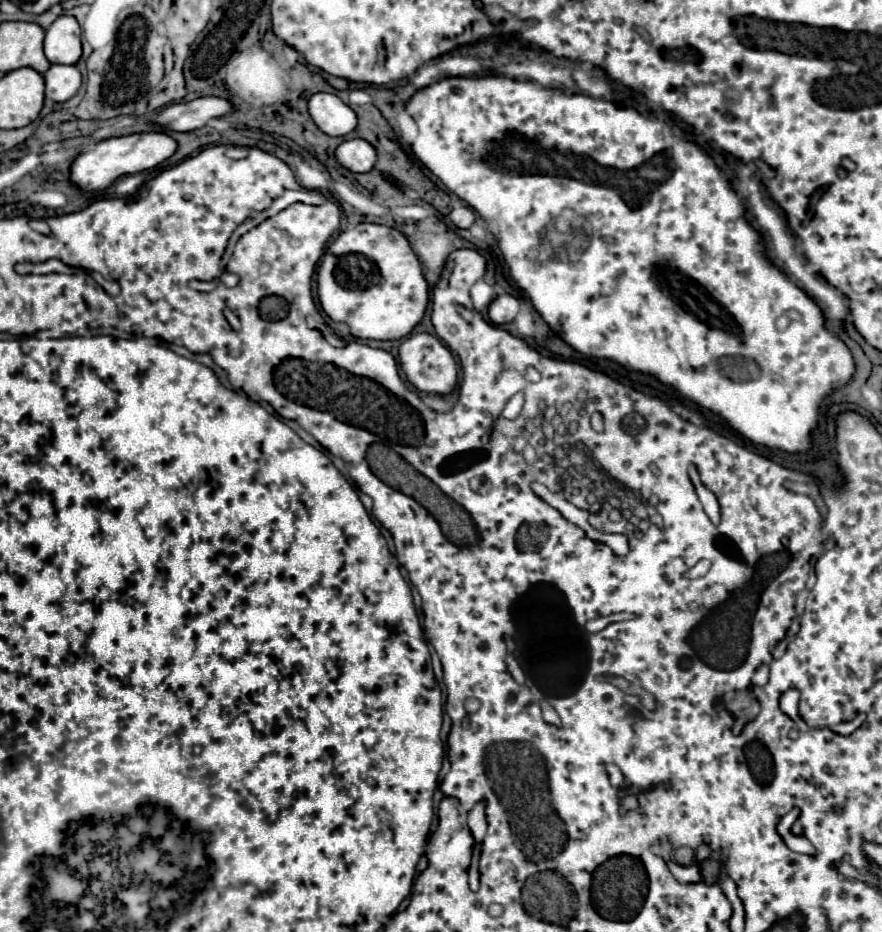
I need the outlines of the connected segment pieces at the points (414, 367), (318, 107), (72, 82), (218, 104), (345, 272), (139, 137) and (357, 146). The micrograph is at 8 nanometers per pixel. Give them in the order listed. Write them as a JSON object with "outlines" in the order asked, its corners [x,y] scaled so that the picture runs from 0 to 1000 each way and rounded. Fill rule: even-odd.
{"outlines":[[[[471,357],[457,364],[457,368],[452,370],[452,389],[461,409],[475,420],[507,424],[518,413],[518,389],[511,377],[495,362],[486,357]]],[[[357,100],[350,106],[350,123],[366,143],[380,147],[398,143],[405,134],[400,117],[378,100]]],[[[58,70],[49,85],[51,104],[62,111],[78,108],[92,93],[92,78],[85,70]]],[[[226,104],[219,108],[205,108],[187,115],[176,128],[176,134],[183,134],[192,141],[219,141],[230,136],[237,128],[257,123],[262,111],[251,104]]],[[[425,239],[387,248],[373,263],[359,289],[359,317],[371,340],[391,347],[405,364],[457,364],[480,342],[486,325],[486,308],[464,259]]],[[[153,143],[144,147],[128,147],[112,151],[110,158],[101,164],[90,166],[80,177],[80,196],[92,205],[117,205],[133,190],[160,186],[178,179],[183,173],[192,171],[201,160],[201,153],[189,143]]],[[[414,149],[389,151],[380,160],[380,168],[391,181],[396,181],[400,186],[416,186],[423,181],[423,177],[427,173],[427,164],[425,164],[423,156],[416,153]]]]}

